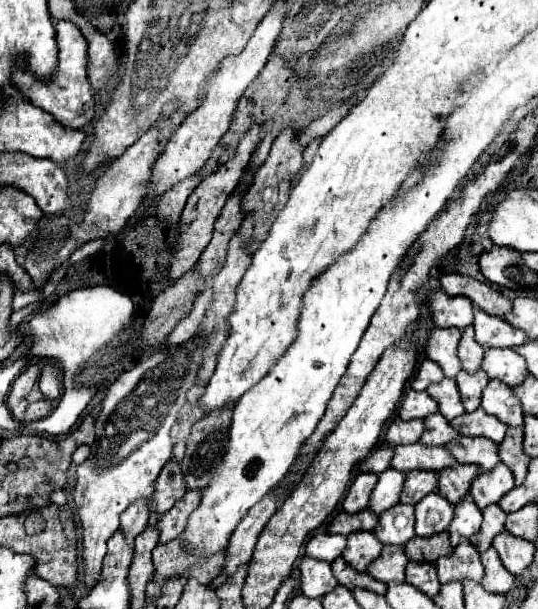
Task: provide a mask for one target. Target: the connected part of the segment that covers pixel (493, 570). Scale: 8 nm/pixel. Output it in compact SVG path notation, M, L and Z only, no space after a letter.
M494 547L482 553L482 565L484 565L484 579L482 579L484 589L488 589L490 593L508 593L514 583L514 575L502 565Z

